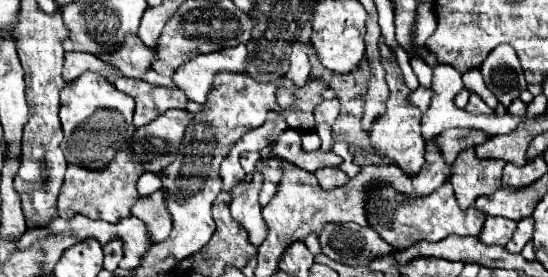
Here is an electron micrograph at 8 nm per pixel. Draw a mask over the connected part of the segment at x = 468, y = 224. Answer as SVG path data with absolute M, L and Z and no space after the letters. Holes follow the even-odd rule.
M443 184L441 188L437 188L433 194L425 196L425 198L417 198L413 202L405 202L405 204L397 204L395 200L399 198L397 192L393 192L391 188L383 188L383 190L373 190L371 194L373 200L393 200L389 202L387 206L389 208L373 208L371 216L369 218L369 224L373 230L377 230L377 234L381 234L381 238L385 238L393 248L401 250L401 248L407 248L419 240L427 240L427 242L437 242L437 240L443 240L451 234L457 234L457 236L479 236L481 228L483 228L483 222L485 222L485 214L475 210L475 208L469 208L467 212L461 212L459 206L457 206L457 200L453 196L453 188L449 188L447 184ZM385 212L391 212L395 214L395 222L393 224L387 224L385 226Z

